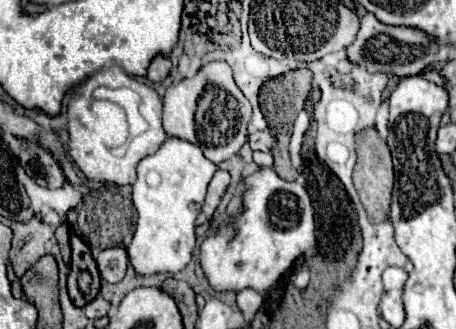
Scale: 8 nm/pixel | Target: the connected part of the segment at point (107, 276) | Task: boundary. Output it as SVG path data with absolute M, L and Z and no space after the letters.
M108 248L98 252L96 256L98 272L106 282L120 282L126 274L126 264L128 264L128 254L124 248Z

